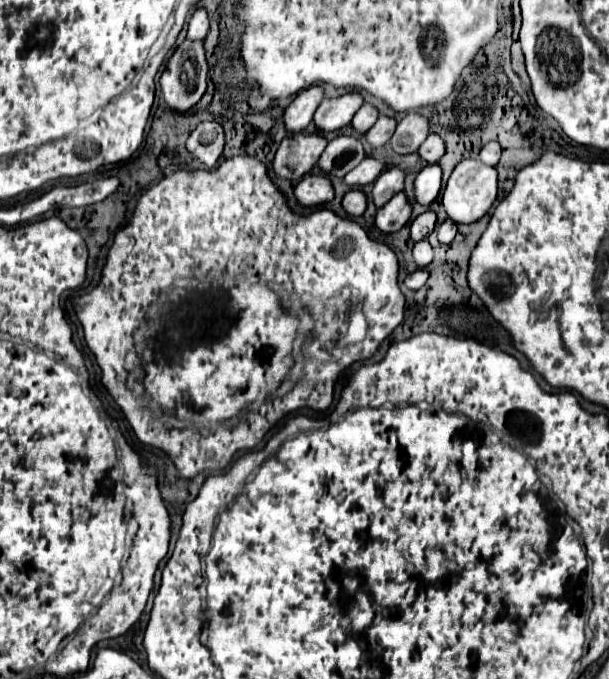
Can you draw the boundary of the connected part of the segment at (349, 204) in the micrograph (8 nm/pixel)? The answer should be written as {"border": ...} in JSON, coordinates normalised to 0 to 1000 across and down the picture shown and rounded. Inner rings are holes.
{"border":[[[575,280],[565,292],[562,292],[562,306],[575,315],[575,318],[594,318],[601,309],[601,289],[591,280]]]}

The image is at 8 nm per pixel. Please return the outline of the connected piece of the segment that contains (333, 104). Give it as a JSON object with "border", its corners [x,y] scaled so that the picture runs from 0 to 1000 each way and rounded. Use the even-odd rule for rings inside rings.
{"border":[[[565,138],[545,147],[529,147],[516,168],[519,191],[525,197],[539,197],[571,186],[594,153],[598,153],[594,138]]]}

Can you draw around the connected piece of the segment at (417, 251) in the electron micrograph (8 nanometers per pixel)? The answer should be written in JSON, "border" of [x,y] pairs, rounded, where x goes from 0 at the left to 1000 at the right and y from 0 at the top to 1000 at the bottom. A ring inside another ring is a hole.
{"border":[[[703,353],[683,356],[680,368],[677,368],[677,377],[680,377],[680,389],[686,395],[700,395],[709,386],[709,362],[703,359]]]}

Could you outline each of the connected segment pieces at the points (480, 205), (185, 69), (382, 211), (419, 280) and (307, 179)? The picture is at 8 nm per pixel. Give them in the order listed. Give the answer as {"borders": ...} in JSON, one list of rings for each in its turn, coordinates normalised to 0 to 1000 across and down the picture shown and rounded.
{"borders":[[[[768,233],[768,236],[759,236],[745,247],[742,259],[736,262],[736,271],[732,271],[732,280],[729,280],[729,289],[726,289],[726,300],[729,300],[736,321],[745,330],[778,330],[782,324],[788,324],[805,309],[814,289],[818,289],[814,247],[798,244],[788,236]]],[[[302,59],[263,112],[263,130],[273,153],[282,162],[309,165],[338,135],[342,94],[335,71],[325,62]]],[[[654,283],[640,297],[634,297],[617,312],[617,333],[627,342],[654,342],[673,321],[673,300],[663,283]]],[[[683,398],[683,401],[677,401],[677,404],[670,404],[670,406],[663,409],[663,418],[667,418],[673,427],[690,427],[690,424],[700,418],[700,412],[703,412],[703,401],[700,401],[700,398]]],[[[506,256],[483,277],[483,289],[496,306],[512,306],[542,297],[548,292],[548,277],[535,259]]]]}

